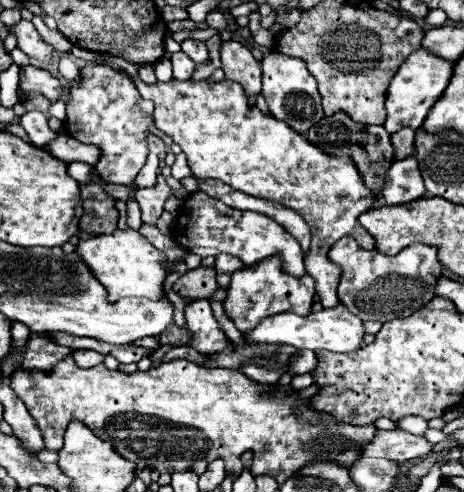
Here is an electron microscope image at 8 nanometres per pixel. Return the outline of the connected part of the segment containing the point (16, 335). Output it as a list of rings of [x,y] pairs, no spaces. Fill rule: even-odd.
[[[12,322],[12,338],[14,338],[14,346],[18,346],[20,352],[22,352],[22,348],[24,348],[24,344],[26,344],[28,336],[30,336],[30,330],[28,330],[24,324]]]

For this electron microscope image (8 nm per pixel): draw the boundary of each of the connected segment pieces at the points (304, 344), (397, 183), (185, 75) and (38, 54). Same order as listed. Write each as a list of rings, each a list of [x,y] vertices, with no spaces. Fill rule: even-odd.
[[[344,304],[330,310],[310,312],[308,316],[298,316],[294,312],[282,312],[278,316],[266,316],[254,330],[244,334],[246,342],[256,344],[288,344],[296,350],[330,350],[330,352],[352,352],[360,346],[364,334],[362,320],[354,316]]]
[[[408,156],[404,160],[396,160],[388,174],[386,174],[386,186],[382,190],[382,198],[386,204],[406,204],[412,200],[418,200],[426,194],[418,160],[416,156]],[[404,174],[410,176],[404,176]]]
[[[176,52],[172,54],[172,66],[174,66],[174,78],[176,80],[190,80],[192,72],[194,72],[194,62],[184,54],[184,52]]]
[[[20,20],[14,26],[8,26],[8,34],[16,36],[18,40],[18,48],[28,54],[30,58],[36,58],[40,62],[50,62],[52,60],[52,46],[48,46],[40,36],[38,30],[34,28],[34,24],[30,20]]]

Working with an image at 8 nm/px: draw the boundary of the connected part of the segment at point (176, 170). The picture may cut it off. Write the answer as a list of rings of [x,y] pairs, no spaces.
[[[180,152],[178,156],[176,156],[176,162],[174,162],[174,166],[172,166],[172,176],[174,178],[184,178],[184,176],[190,176],[190,168],[188,168],[188,162],[186,162],[186,156]]]

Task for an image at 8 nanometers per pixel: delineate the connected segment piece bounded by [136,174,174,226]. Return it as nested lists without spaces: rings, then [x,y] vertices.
[[[158,174],[156,186],[152,186],[152,188],[138,188],[136,190],[136,202],[140,204],[142,222],[144,224],[156,226],[168,196],[174,196],[174,190],[166,184],[166,178],[162,174]]]

